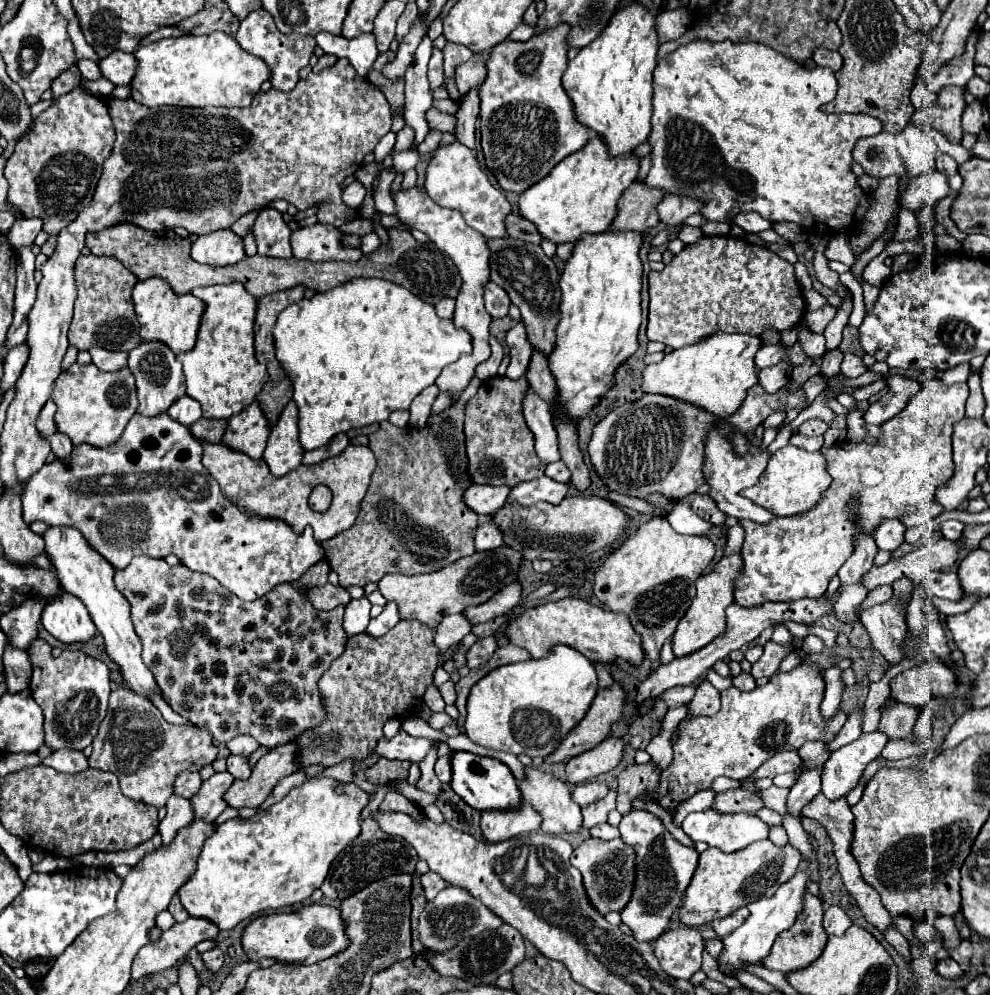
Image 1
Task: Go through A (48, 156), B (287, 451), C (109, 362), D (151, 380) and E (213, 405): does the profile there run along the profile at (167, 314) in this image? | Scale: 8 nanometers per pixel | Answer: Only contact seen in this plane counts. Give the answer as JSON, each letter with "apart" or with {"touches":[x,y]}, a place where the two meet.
{"A":"apart","B":"apart","C":"apart","D":{"touches":[164,344]},"E":{"touches":[200,322]}}

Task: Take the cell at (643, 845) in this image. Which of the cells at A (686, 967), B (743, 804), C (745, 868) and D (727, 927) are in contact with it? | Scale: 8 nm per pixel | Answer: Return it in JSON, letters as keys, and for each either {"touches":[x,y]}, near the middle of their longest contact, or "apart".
{"A":{"touches":[660,936]},"B":"apart","C":{"touches":[688,885]},"D":"apart"}

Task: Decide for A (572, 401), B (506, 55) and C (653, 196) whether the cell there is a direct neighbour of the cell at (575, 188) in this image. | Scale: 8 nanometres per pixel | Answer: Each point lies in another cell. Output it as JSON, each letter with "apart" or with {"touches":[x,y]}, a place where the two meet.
{"A":{"touches":[591,233]},"B":{"touches":[557,164]},"C":{"touches":[618,203]}}

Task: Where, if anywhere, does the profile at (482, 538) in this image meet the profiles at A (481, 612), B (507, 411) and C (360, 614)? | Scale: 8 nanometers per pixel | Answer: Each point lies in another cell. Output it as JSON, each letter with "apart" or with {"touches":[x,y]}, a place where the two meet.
{"A":"apart","B":"apart","C":"apart"}

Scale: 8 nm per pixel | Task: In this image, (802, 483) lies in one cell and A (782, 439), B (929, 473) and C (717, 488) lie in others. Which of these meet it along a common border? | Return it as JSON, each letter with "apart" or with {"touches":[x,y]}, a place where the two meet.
{"A":{"touches":[778,449]},"B":{"touches":[820,495]},"C":{"touches":[755,484]}}

